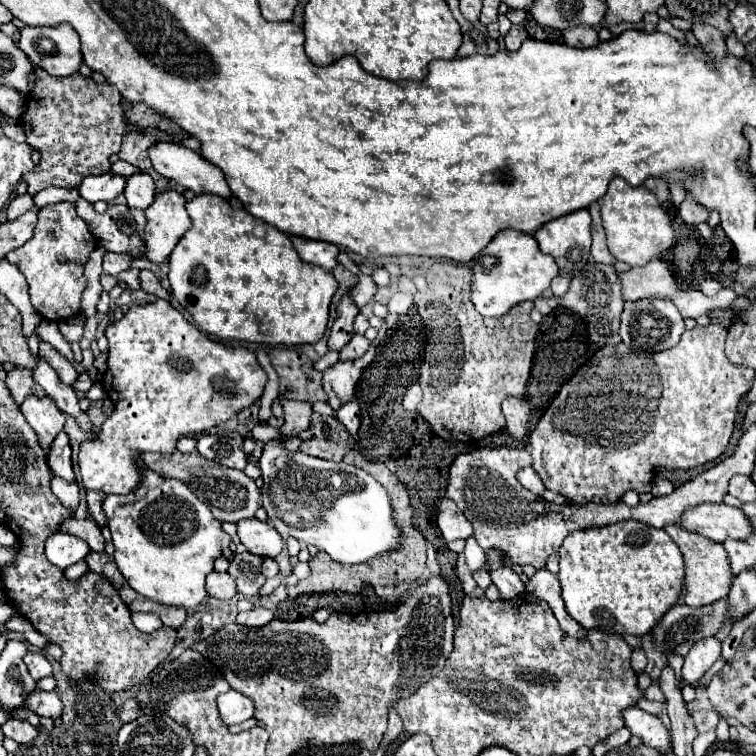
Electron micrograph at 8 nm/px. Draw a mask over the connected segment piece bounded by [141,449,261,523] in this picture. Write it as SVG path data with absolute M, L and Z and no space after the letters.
M175 449L169 455L163 455L163 453L145 453L145 457L141 457L141 461L149 469L153 469L155 473L161 473L163 477L181 479L211 509L211 513L219 521L233 521L233 523L237 523L241 519L255 517L255 511L261 505L261 491L257 489L257 485L255 485L253 479L249 479L239 469L229 469L225 465L217 465L215 461L207 461L197 451L193 451L193 453L181 453L181 451Z

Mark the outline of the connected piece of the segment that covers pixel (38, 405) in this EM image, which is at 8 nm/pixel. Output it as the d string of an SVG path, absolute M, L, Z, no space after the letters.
M29 395L23 401L21 411L23 411L25 419L29 421L29 425L35 429L35 433L39 435L43 449L49 453L49 447L51 447L55 435L65 425L65 415L57 409L57 405L53 405L53 401L49 401L49 395L43 395L43 397Z

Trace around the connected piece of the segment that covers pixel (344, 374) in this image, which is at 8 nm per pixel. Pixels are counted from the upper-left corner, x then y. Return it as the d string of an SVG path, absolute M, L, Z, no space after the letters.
M371 347L365 353L365 359L355 361L337 361L323 373L323 389L329 395L329 405L339 409L343 403L351 401L355 395L355 385L361 377L361 371L373 361L375 349Z

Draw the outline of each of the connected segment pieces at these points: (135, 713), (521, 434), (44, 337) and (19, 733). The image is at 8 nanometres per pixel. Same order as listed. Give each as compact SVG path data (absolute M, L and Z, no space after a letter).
M127 699L125 703L123 703L123 707L117 711L117 715L119 715L119 719L123 721L123 723L129 723L129 721L135 721L139 715L141 715L141 711L139 711L139 705L137 705L137 701L135 699Z
M505 397L503 415L507 419L507 431L521 441L527 441L527 423L529 423L529 403L521 397Z
M43 319L37 326L37 329L35 329L38 337L42 341L50 343L53 347L55 347L55 349L57 349L57 351L75 365L75 369L77 369L79 373L83 373L83 371L85 371L85 367L74 360L71 345L63 338L60 331L58 331L58 324L56 323L57 322Z
M9 719L1 729L3 729L5 737L17 741L19 745L31 743L37 737L37 733L39 733L33 725L29 725L27 721L19 721L19 719Z

